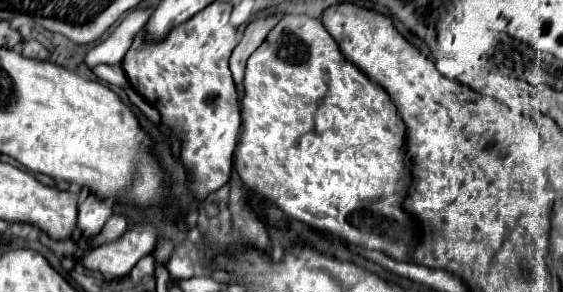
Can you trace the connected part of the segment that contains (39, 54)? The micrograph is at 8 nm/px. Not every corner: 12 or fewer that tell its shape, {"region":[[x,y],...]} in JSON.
{"region":[[26,38],[22,56],[44,60],[50,58],[40,42]]}

